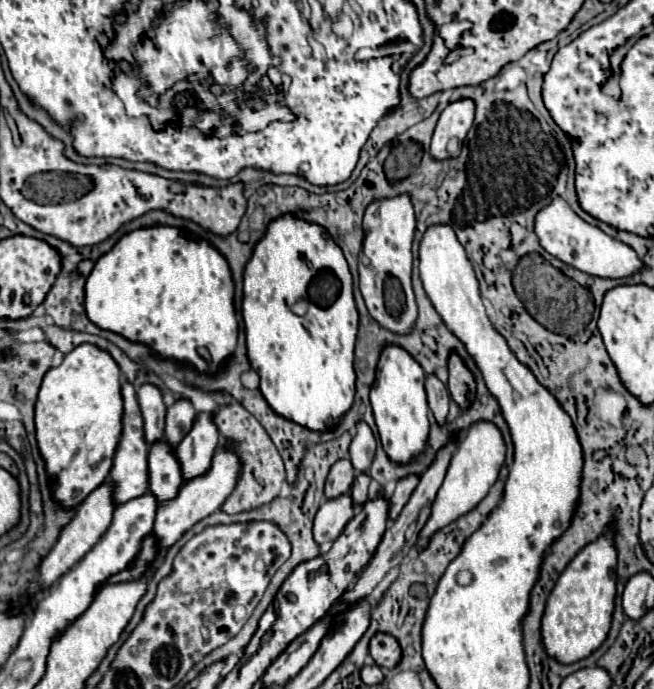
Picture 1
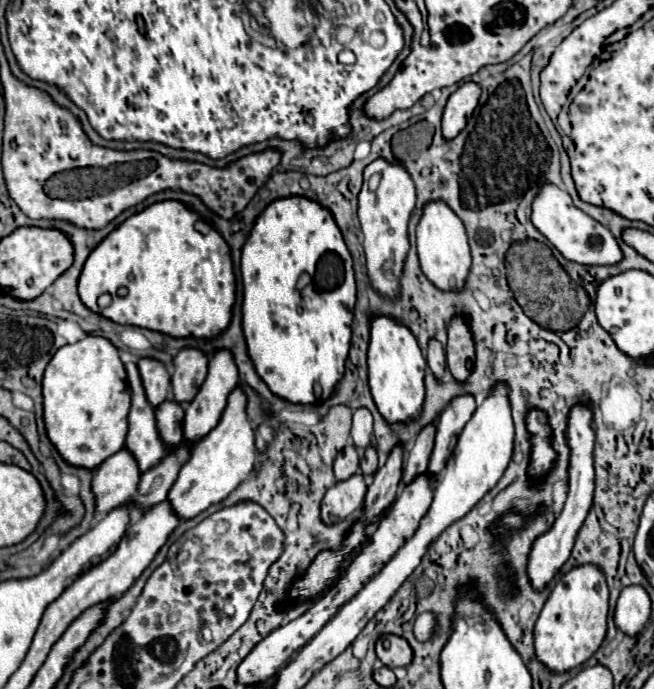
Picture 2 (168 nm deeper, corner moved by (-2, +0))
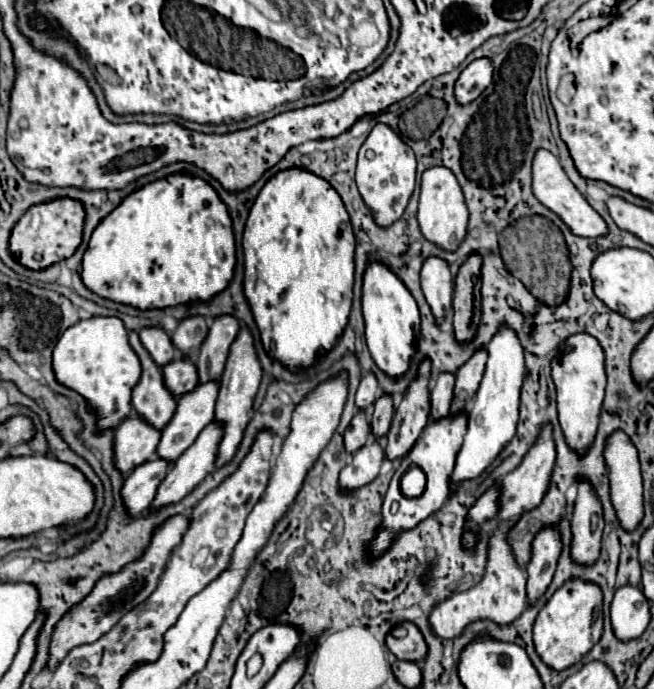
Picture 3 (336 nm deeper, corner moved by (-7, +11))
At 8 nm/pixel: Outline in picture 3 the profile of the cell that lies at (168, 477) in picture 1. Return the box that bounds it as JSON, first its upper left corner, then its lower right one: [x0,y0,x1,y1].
[163,358,197,398]

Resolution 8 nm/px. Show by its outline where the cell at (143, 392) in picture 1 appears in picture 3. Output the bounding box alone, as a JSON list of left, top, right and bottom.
[139,328,179,368]

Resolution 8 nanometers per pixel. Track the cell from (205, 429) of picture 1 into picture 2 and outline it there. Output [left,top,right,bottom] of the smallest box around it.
[184,349,240,443]

